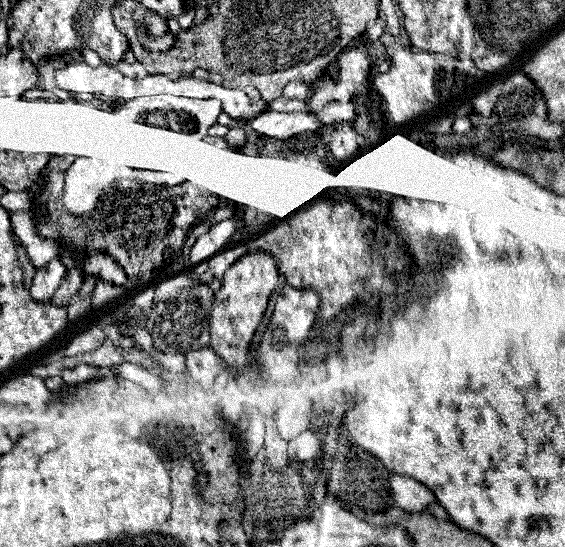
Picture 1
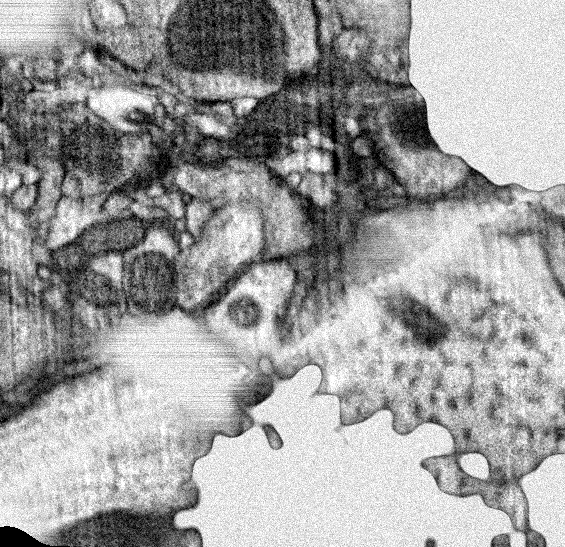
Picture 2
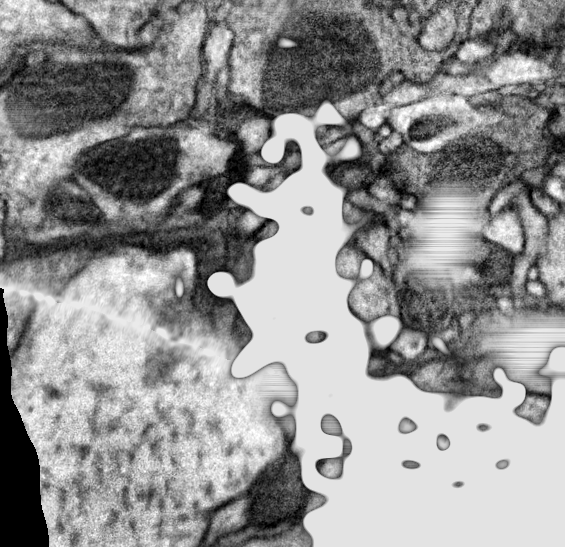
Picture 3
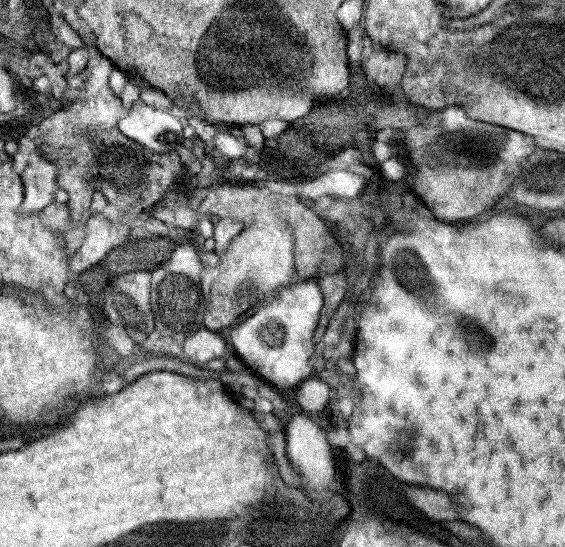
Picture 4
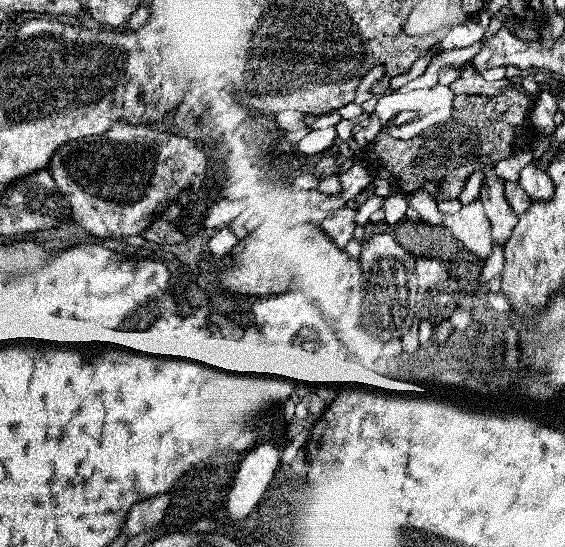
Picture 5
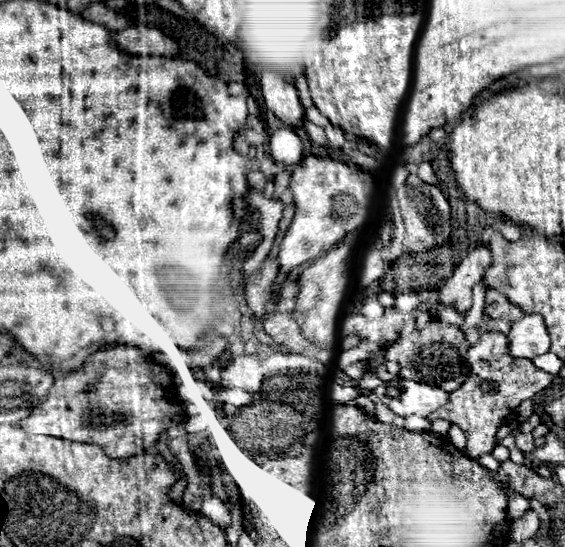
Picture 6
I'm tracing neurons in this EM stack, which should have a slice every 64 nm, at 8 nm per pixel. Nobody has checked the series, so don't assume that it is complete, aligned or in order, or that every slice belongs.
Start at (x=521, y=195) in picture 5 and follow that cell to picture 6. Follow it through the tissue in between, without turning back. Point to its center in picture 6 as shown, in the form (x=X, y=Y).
(x=498, y=306)

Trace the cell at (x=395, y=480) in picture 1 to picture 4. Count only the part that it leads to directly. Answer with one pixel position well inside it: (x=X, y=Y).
(x=438, y=507)

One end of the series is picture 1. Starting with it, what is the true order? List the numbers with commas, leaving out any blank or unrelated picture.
1, 3, 5, 2, 4, 6

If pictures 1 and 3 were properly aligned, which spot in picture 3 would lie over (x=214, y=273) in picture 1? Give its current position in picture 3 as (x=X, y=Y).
(x=389, y=262)

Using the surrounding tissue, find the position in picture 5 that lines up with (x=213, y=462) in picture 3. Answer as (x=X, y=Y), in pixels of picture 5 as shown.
(x=140, y=453)

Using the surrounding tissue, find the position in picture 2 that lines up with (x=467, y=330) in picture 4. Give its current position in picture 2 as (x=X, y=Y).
(x=420, y=316)

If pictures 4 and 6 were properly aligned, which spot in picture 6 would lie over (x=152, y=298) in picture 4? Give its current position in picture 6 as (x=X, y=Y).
(x=400, y=220)

